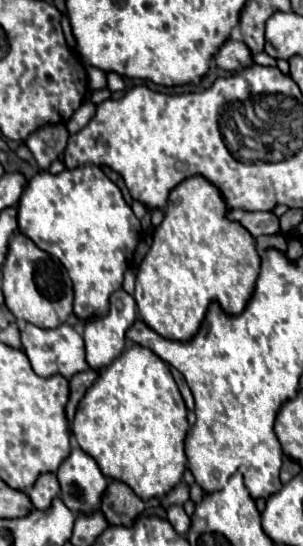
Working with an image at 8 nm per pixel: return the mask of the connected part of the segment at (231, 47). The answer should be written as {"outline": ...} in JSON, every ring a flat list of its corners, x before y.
{"outline":[[228,39,220,45,220,49,214,55,214,61,220,69,226,71,240,71,244,69,248,63,252,63,252,53,250,49,242,43,242,41,234,41]]}

